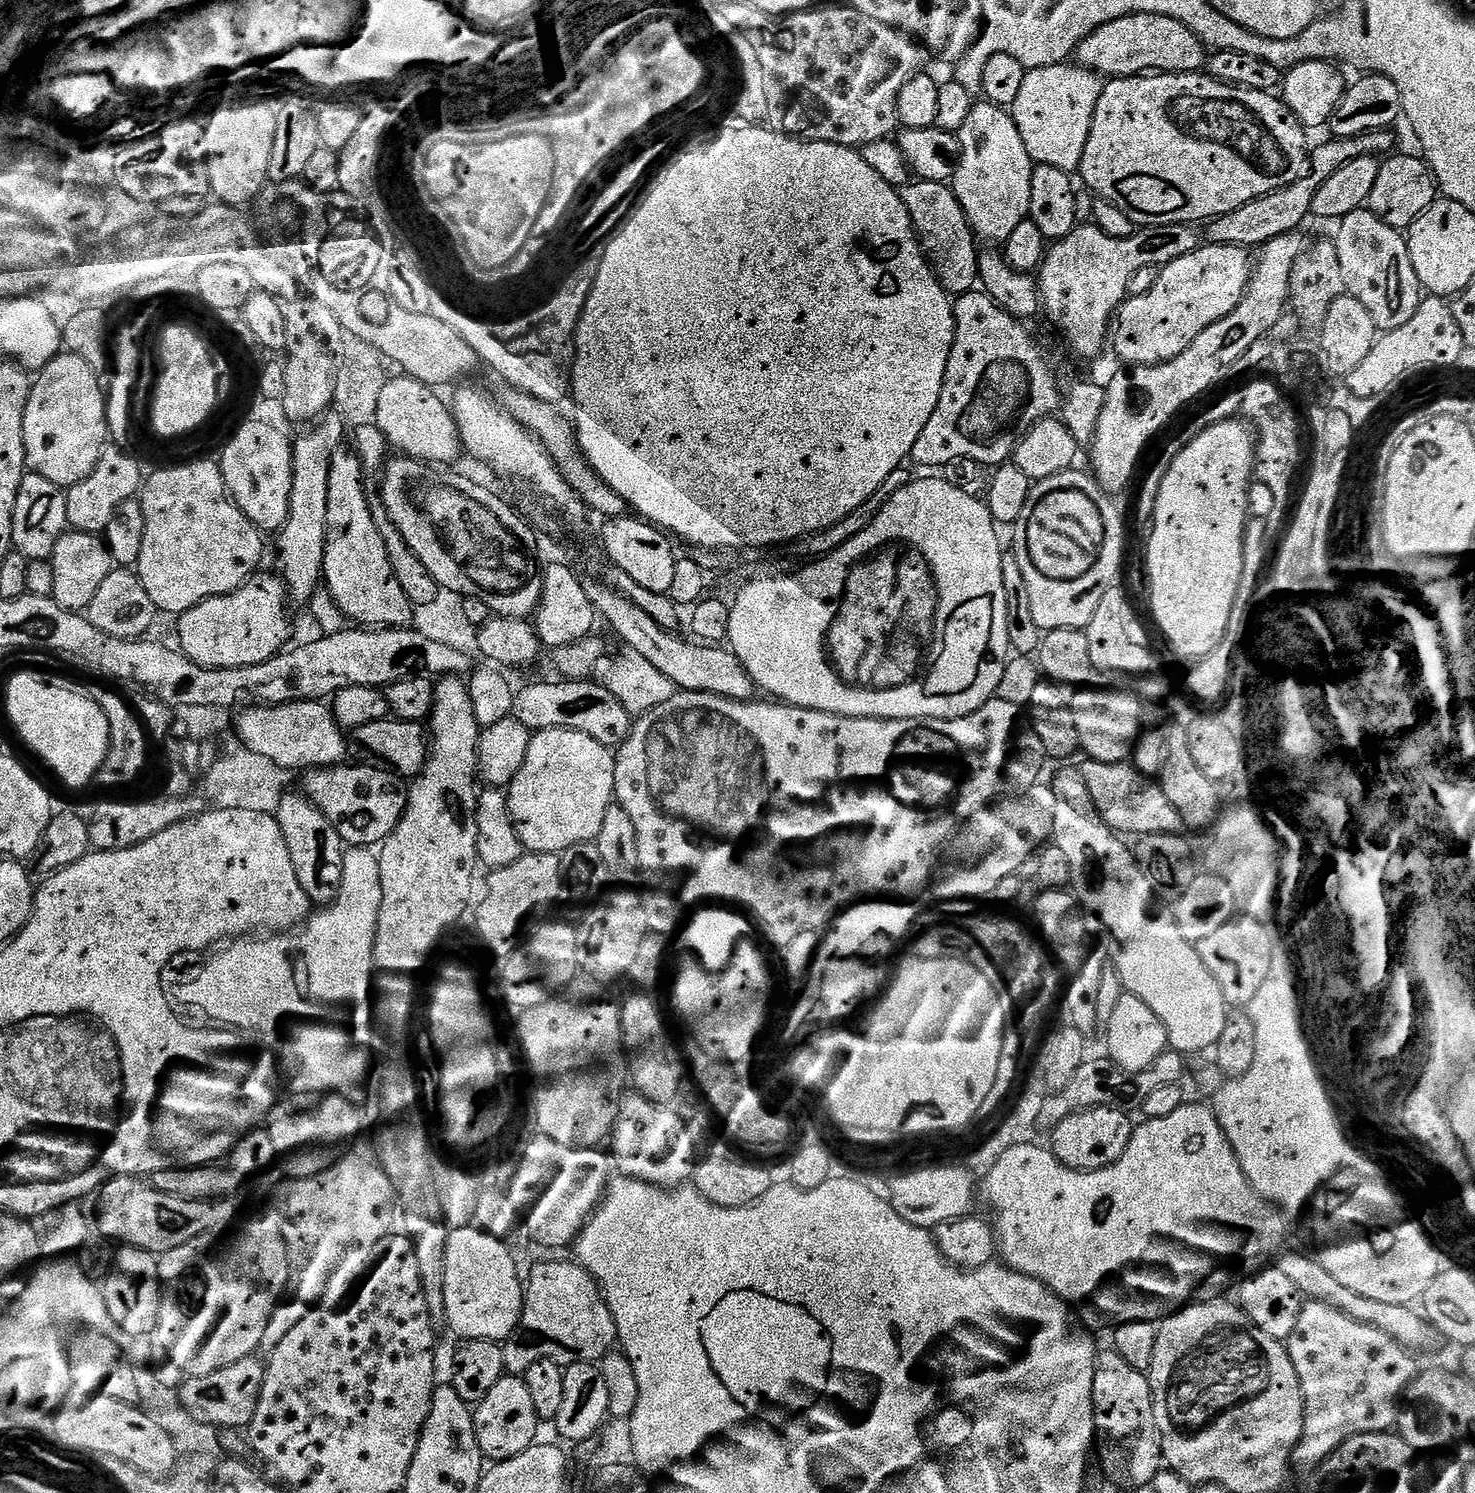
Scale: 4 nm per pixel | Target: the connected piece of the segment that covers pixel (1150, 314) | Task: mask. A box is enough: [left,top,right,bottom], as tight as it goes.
[1110,243,1250,365]

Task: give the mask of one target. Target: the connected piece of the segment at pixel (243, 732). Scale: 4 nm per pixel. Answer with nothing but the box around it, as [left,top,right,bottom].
[235,700,350,770]

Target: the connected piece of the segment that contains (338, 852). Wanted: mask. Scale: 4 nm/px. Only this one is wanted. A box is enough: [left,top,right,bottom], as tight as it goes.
[275,790,344,906]

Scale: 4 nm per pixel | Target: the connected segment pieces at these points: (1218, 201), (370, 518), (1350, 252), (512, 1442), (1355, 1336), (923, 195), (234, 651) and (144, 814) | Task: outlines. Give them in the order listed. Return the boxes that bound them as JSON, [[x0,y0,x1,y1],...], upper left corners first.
[[1078,72,1310,228],[322,446,414,628],[1334,210,1422,333],[472,1374,542,1462],[1286,1300,1418,1477],[899,178,978,298],[176,575,289,668],[87,794,210,854]]

